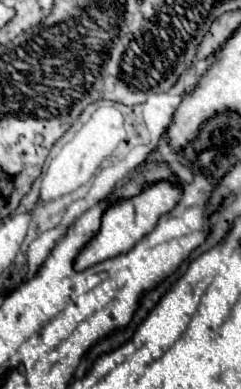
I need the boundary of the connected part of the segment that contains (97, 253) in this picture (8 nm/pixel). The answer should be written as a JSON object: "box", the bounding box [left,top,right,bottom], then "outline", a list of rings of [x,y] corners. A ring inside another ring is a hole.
{"box":[74,181,182,271],"outline":[[[162,181],[158,185],[152,185],[150,189],[144,189],[138,197],[132,197],[126,201],[116,201],[114,205],[110,205],[102,217],[102,225],[100,225],[98,235],[76,257],[74,269],[84,271],[100,261],[106,261],[110,257],[130,251],[146,233],[150,233],[150,229],[154,229],[154,225],[158,223],[158,217],[162,213],[168,213],[180,201],[180,193],[182,191],[178,187],[170,185],[168,181]]]}

